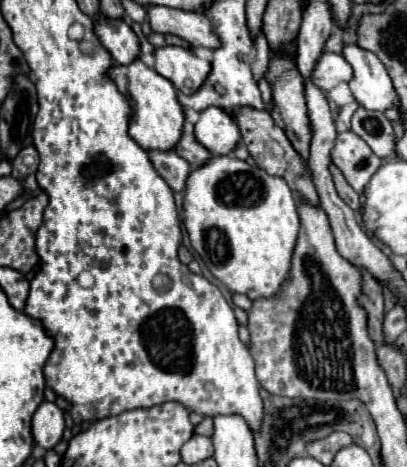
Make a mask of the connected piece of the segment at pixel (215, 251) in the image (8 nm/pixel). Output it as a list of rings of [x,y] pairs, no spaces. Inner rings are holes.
[[[212,156],[202,166],[188,174],[184,190],[184,228],[188,232],[192,248],[204,260],[206,268],[230,290],[246,294],[250,300],[268,298],[278,292],[280,284],[290,272],[292,250],[298,238],[300,218],[296,212],[296,200],[282,178],[270,176],[258,166],[250,166],[236,156]]]

